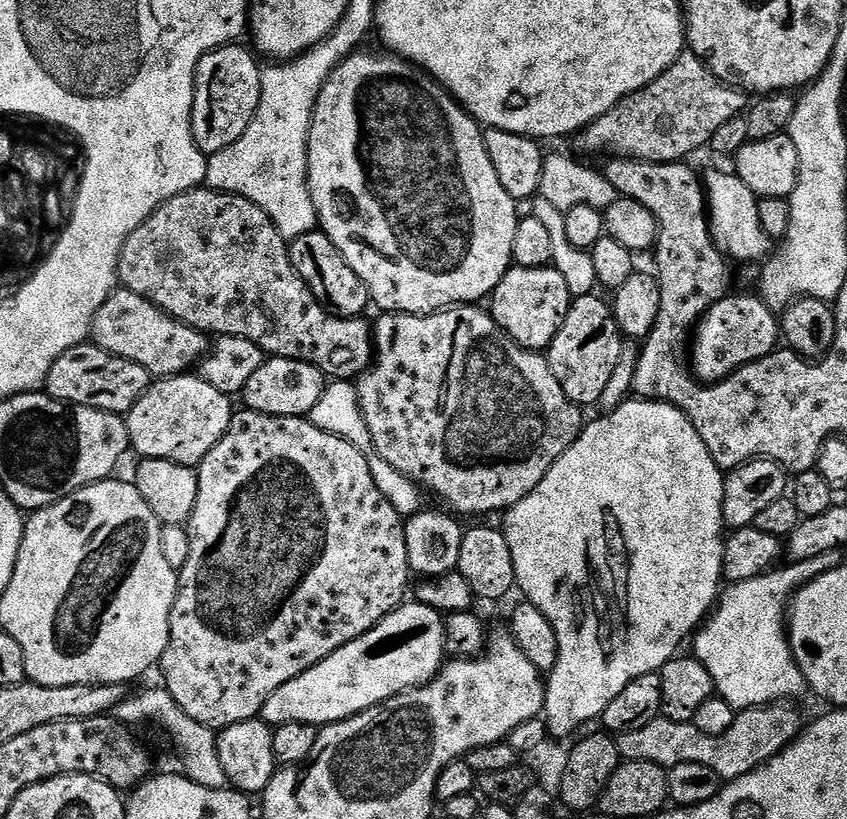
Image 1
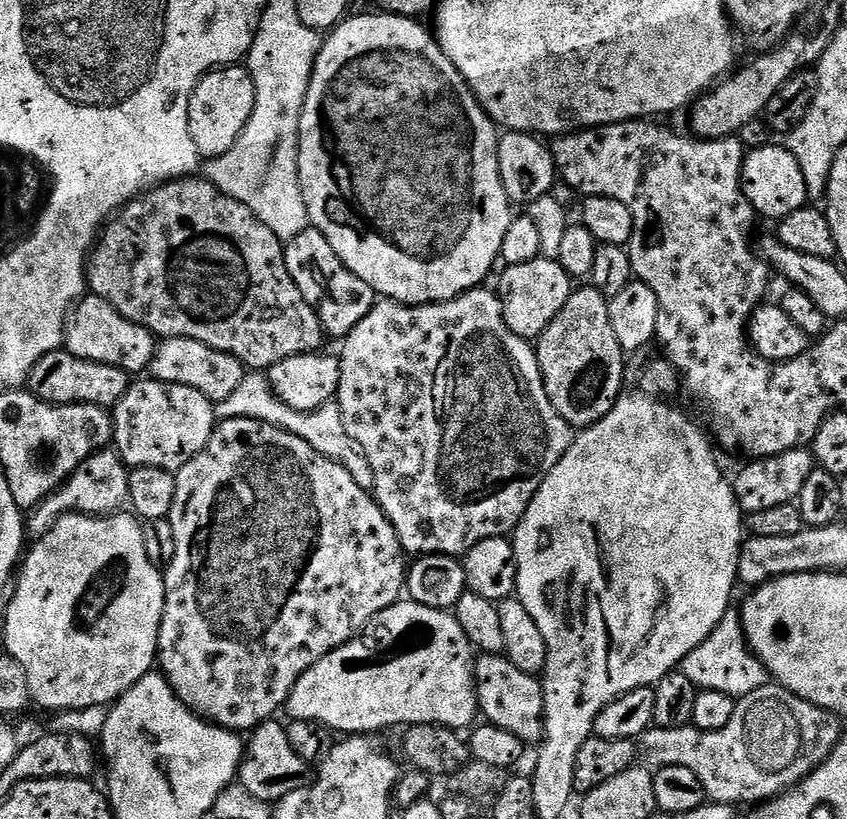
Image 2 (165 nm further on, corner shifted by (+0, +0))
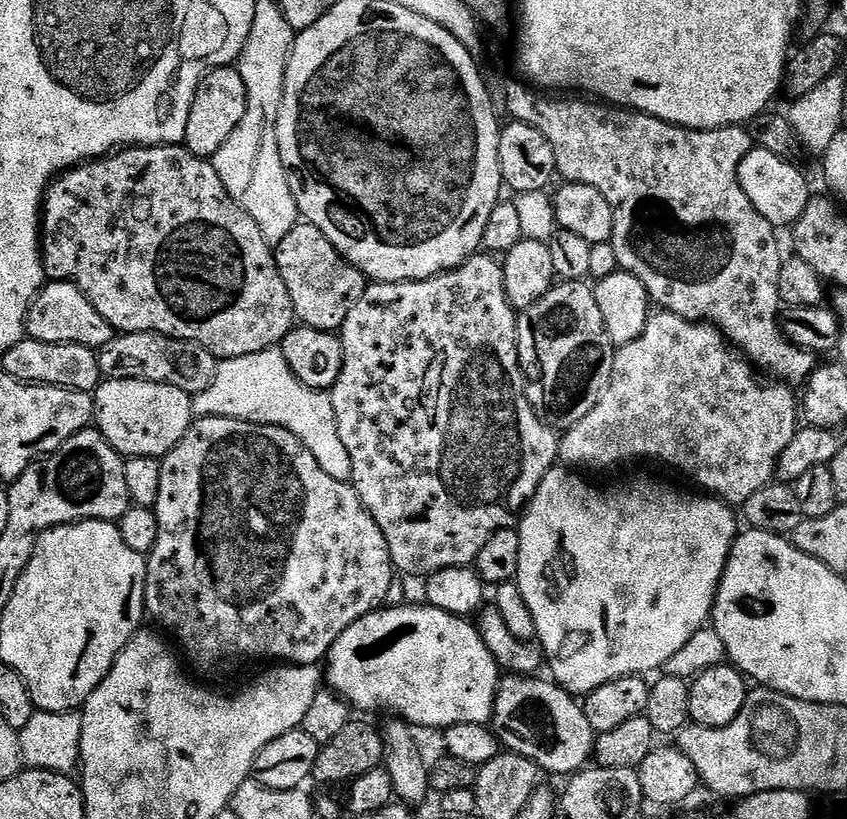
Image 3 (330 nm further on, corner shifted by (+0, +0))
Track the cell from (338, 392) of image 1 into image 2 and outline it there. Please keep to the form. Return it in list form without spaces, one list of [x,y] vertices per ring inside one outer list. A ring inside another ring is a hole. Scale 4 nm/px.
[[[252,370],[245,374],[238,390],[234,390],[230,398],[215,401],[214,407],[217,421],[244,417],[286,429],[290,434],[310,442],[310,446],[314,446],[314,450],[318,450],[323,456],[339,461],[346,470],[350,470],[350,474],[354,474],[354,482],[358,482],[358,486],[369,490],[374,489],[374,474],[370,470],[370,462],[364,457],[364,451],[354,442],[354,438],[346,434],[339,404],[335,402],[324,404],[313,412],[295,412],[272,393],[270,382],[263,371]]]

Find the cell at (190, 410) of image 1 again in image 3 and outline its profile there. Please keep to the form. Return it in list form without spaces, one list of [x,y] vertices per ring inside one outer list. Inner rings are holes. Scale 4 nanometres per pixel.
[[[104,380],[94,393],[94,424],[114,451],[130,456],[168,455],[192,425],[192,396],[162,382]]]

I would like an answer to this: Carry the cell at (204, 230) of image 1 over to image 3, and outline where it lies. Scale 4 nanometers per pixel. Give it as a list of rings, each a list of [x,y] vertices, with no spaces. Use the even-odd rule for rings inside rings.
[[[128,146],[99,160],[89,160],[60,173],[48,186],[42,201],[42,255],[44,275],[52,282],[67,282],[76,285],[86,294],[90,306],[110,322],[117,333],[157,332],[163,336],[177,336],[179,340],[198,342],[206,346],[220,360],[242,358],[246,354],[258,354],[267,348],[283,345],[286,334],[291,332],[296,320],[290,294],[282,282],[282,274],[276,265],[273,245],[258,230],[254,218],[230,198],[218,170],[211,159],[195,156],[183,146]]]

